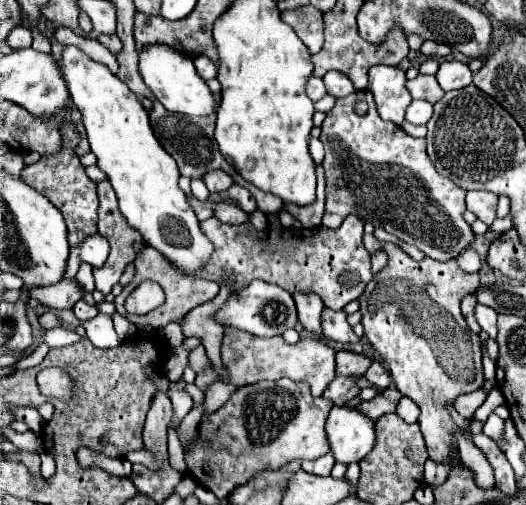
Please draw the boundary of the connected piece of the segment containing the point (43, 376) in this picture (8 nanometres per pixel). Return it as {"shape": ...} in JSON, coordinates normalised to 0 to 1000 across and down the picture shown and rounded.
{"shape":[[[106,727],[76,735],[70,743],[70,758],[84,780],[110,786],[118,794],[125,794],[129,782],[137,778],[137,750],[118,731]]]}

